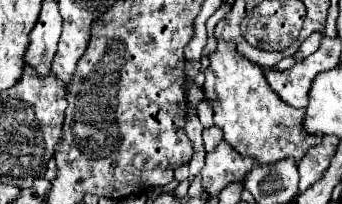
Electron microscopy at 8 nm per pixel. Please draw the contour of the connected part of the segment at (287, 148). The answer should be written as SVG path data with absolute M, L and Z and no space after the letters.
M218 41L210 61L204 87L214 105L214 123L222 127L224 141L238 149L238 153L250 155L260 163L276 163L286 157L300 161L312 145L322 141L322 137L306 135L302 129L306 109L294 109L282 103L282 99L270 91L264 69L242 57L234 41Z

